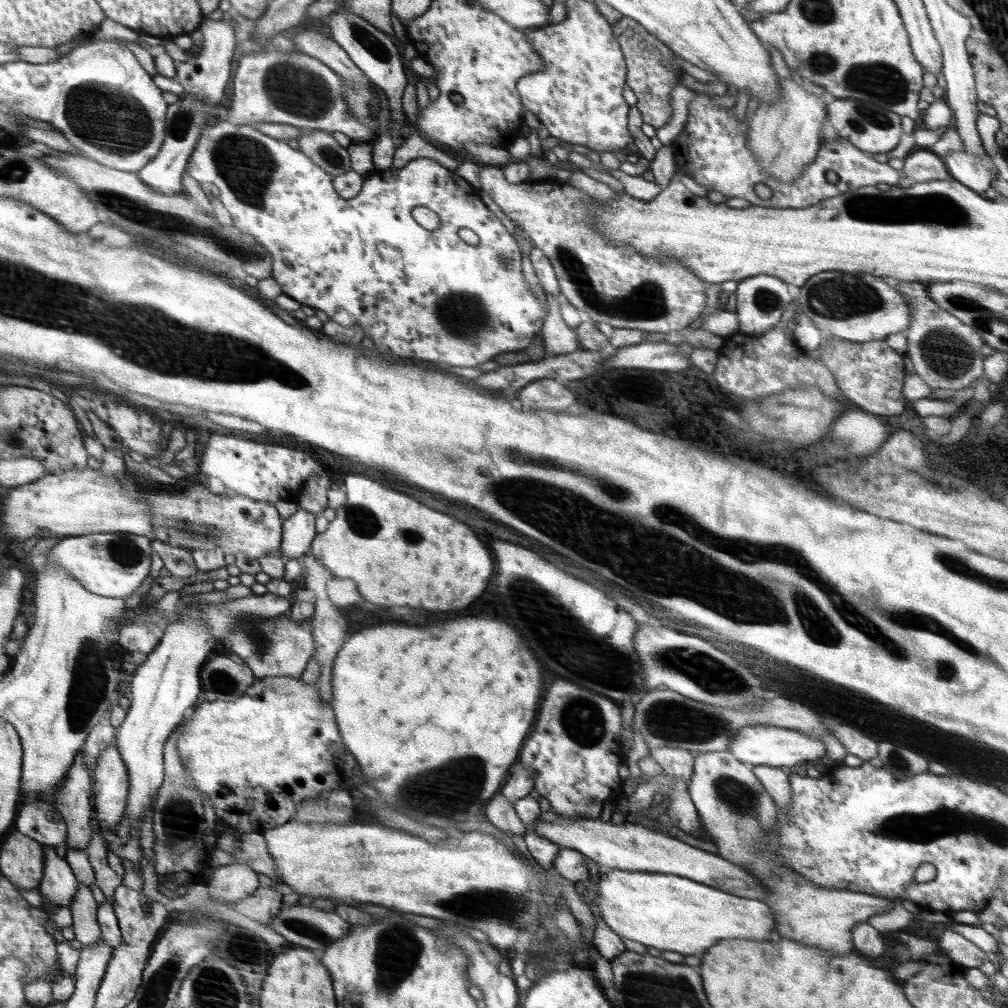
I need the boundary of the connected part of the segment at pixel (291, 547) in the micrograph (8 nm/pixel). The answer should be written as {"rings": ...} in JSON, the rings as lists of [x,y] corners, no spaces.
{"rings":[[[298,507],[295,514],[283,520],[282,554],[284,560],[300,558],[311,548],[311,543],[317,536],[314,513]]]}

